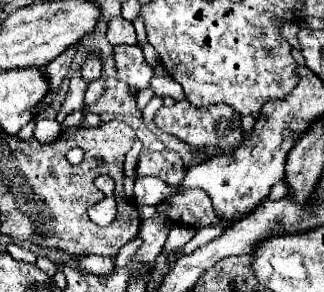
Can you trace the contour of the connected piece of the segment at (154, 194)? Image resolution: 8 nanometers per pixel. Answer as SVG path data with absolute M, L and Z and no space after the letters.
M138 176L134 180L134 198L138 204L162 204L164 198L170 198L174 188L166 186L160 178L154 176Z

